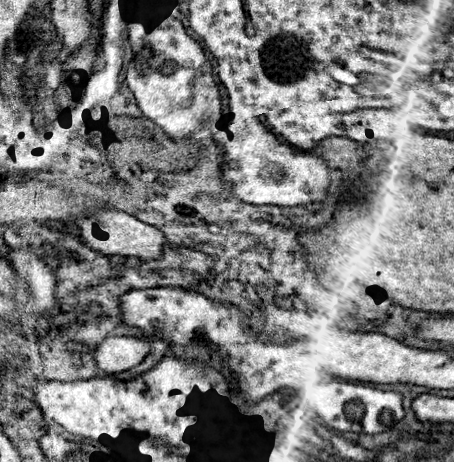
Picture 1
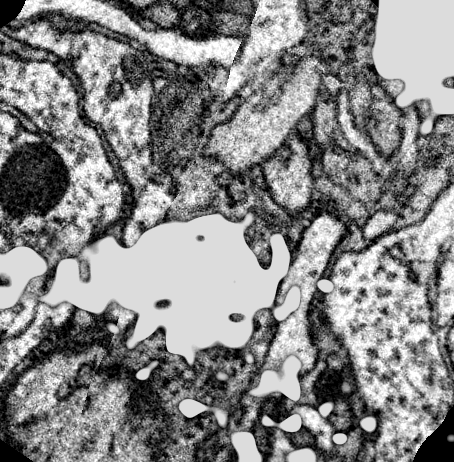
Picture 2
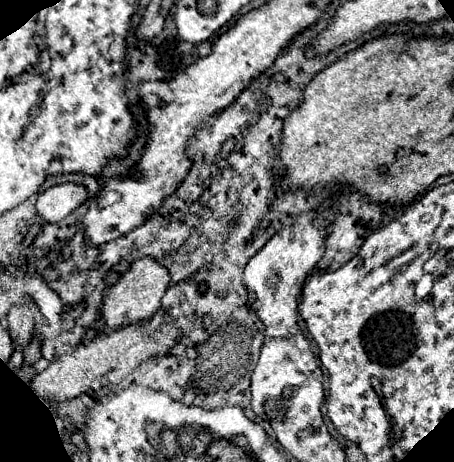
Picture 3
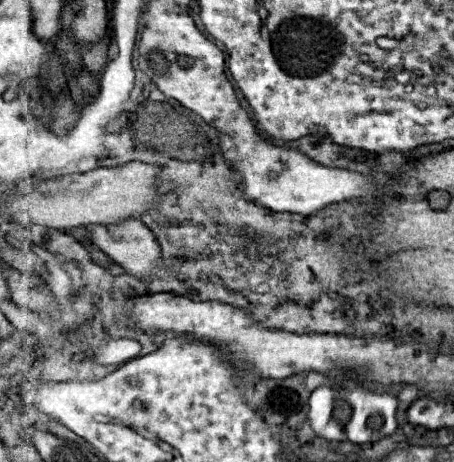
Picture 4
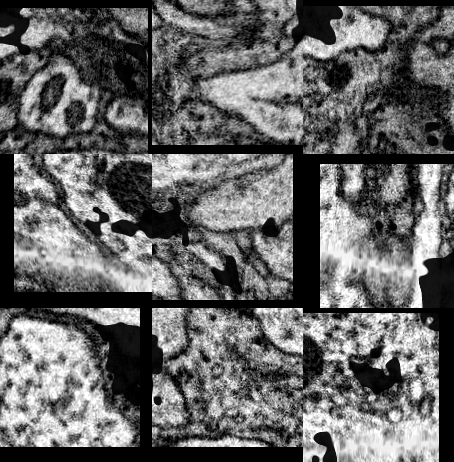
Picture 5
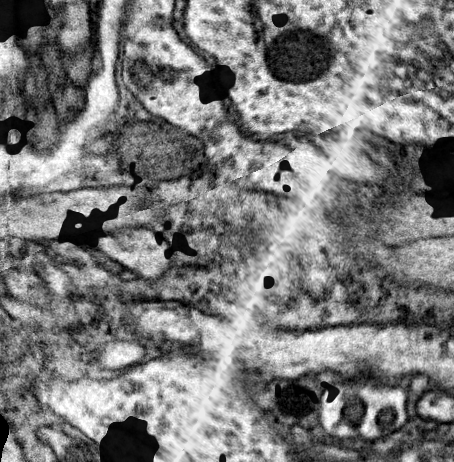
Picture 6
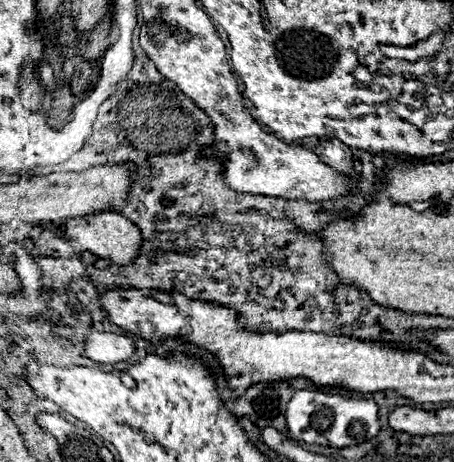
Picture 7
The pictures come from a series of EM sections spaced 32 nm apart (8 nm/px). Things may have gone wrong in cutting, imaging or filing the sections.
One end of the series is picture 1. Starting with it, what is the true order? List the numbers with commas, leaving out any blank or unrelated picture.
1, 3, 7, 6, 4, 2, 5

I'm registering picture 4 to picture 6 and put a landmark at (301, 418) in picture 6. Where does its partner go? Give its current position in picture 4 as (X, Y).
(289, 419)

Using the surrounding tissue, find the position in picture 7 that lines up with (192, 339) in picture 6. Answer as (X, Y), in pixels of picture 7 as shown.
(183, 328)

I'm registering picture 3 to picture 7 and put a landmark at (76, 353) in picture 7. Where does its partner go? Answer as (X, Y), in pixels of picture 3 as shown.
(29, 211)

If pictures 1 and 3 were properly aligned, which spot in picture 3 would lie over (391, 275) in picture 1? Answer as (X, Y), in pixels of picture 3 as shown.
(314, 114)

